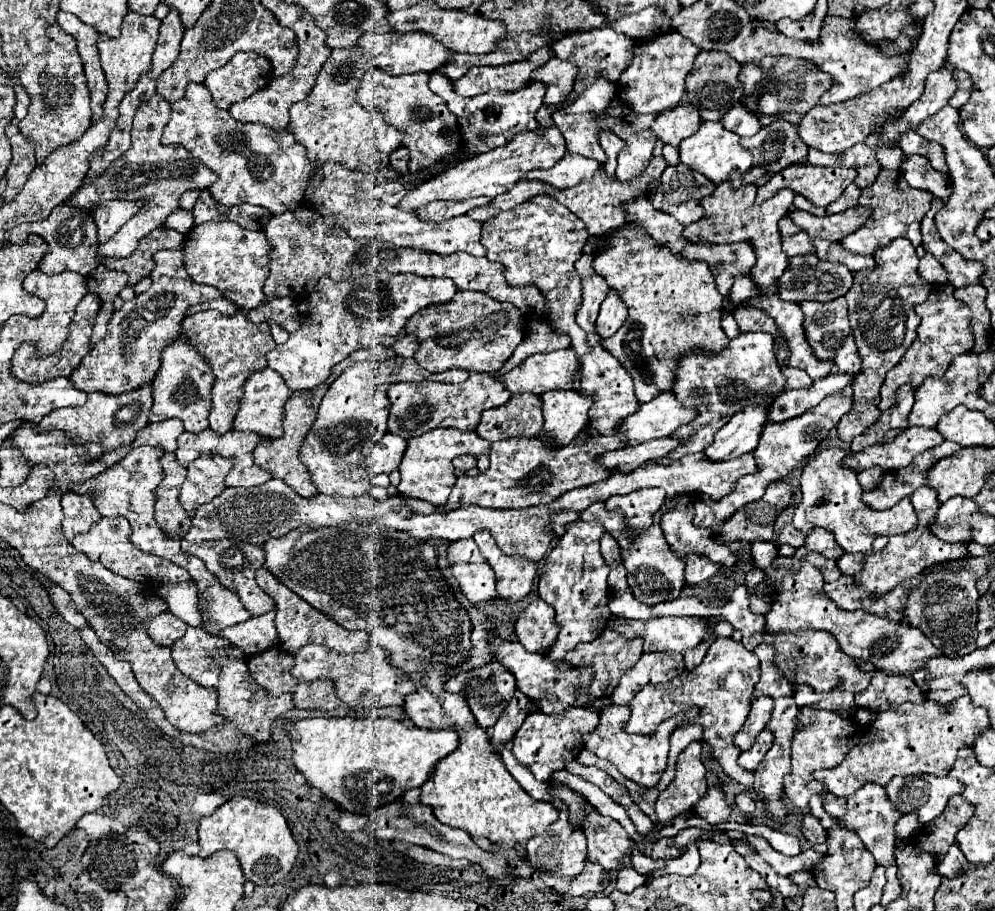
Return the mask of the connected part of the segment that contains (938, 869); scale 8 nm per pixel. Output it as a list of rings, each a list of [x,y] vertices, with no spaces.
[[[952,844],[948,854],[944,858],[938,858],[938,862],[934,866],[934,874],[954,878],[962,872],[962,866],[966,866],[966,858],[962,856],[962,850],[958,848],[958,844]]]

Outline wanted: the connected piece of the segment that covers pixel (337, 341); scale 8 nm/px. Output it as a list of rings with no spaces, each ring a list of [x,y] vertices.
[[[372,272],[366,276],[360,276],[358,280],[332,280],[330,276],[322,276],[318,280],[316,288],[310,292],[310,324],[302,324],[298,332],[290,334],[288,340],[280,346],[276,346],[272,352],[268,352],[268,366],[276,370],[280,376],[284,376],[286,384],[292,390],[310,390],[312,386],[322,384],[330,370],[342,362],[350,352],[366,346],[378,346],[382,336],[404,336],[404,324],[406,320],[418,312],[420,308],[426,308],[430,304],[438,302],[450,302],[456,294],[456,284],[450,278],[422,278],[414,274],[388,274],[388,272]]]

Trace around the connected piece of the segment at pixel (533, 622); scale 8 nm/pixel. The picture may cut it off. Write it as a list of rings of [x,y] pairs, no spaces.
[[[544,600],[530,602],[528,608],[518,614],[514,634],[526,650],[544,654],[554,644],[558,634],[558,626],[554,624],[554,608],[550,608]]]

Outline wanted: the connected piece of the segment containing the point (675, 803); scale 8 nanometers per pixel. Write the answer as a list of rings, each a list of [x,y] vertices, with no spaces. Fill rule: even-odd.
[[[693,741],[678,756],[676,778],[672,784],[658,796],[656,818],[662,826],[670,826],[672,820],[692,808],[692,804],[706,794],[706,778],[704,764],[701,760],[702,743]],[[702,782],[702,792],[700,792]]]

